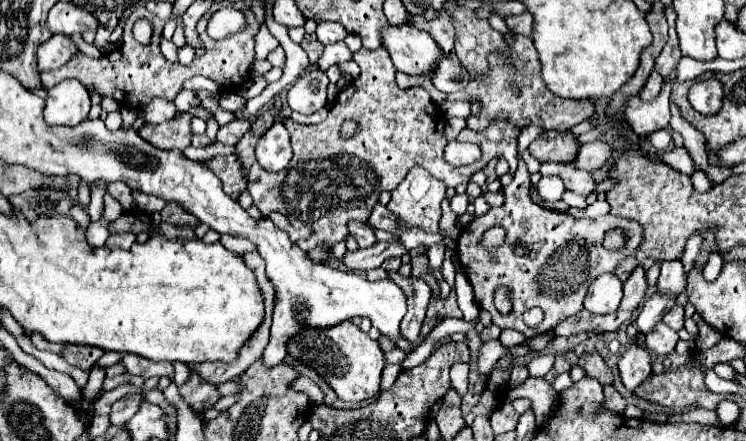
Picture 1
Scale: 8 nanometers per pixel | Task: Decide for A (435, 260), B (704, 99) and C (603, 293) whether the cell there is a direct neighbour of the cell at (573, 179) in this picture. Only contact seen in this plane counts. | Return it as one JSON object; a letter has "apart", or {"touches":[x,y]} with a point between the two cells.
{"A":"apart","B":"apart","C":"apart"}

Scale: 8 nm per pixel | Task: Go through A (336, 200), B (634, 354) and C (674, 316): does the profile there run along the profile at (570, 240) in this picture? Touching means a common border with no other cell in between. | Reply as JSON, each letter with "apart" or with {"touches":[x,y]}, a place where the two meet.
{"A":{"touches":[517,163]},"B":"apart","C":"apart"}

